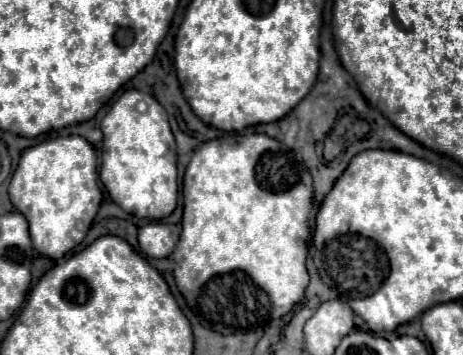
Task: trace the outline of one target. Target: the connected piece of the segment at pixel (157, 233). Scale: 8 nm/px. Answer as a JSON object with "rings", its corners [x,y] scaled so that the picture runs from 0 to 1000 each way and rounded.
{"rings":[[[322,628],[300,645],[300,696],[317,724],[361,724],[369,718],[374,696],[382,690],[391,662],[387,634],[356,634],[356,628]]]}

